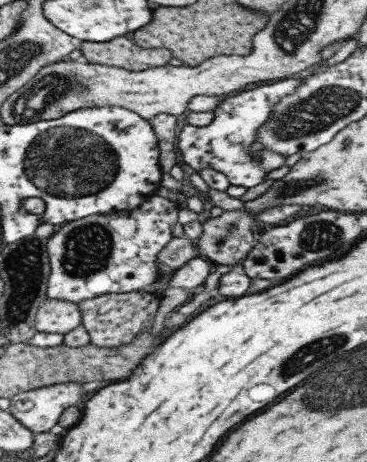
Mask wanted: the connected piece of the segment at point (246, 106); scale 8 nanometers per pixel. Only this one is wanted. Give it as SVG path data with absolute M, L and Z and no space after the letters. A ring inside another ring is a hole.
M302 77L280 79L280 81L268 85L259 85L250 90L241 91L236 95L226 97L217 105L210 124L206 126L185 124L175 142L184 164L196 172L204 168L221 172L230 184L243 189L264 182L264 178L270 170L284 166L285 157L262 147L256 141L258 128L268 120L270 111L274 109L274 106L277 106L282 98L292 94L302 84L302 80ZM250 148L254 148L254 152L258 152L258 157L252 158Z

